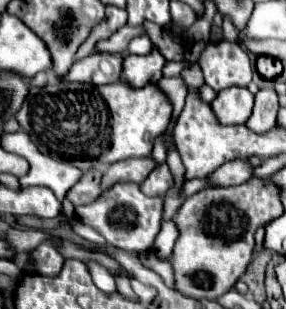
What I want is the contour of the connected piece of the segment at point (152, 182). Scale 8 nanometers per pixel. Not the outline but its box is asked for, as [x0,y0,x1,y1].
[140,163,174,197]

